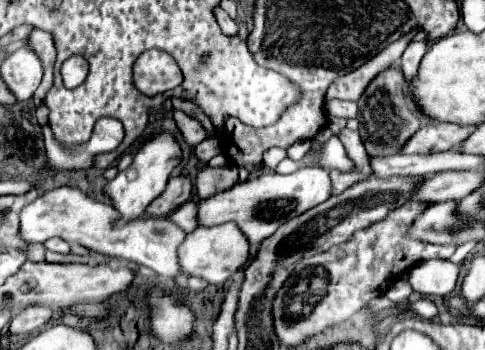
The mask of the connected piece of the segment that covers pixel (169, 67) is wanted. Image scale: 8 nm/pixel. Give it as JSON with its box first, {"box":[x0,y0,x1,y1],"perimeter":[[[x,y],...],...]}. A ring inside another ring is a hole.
{"box":[134,50,182,95],"perimeter":[[[162,50],[144,51],[134,65],[134,85],[146,95],[160,95],[176,89],[182,80],[180,67]]]}

